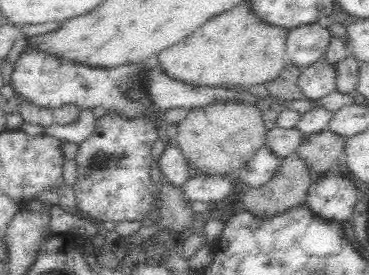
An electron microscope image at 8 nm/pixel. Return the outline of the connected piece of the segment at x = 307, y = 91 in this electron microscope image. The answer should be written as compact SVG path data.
M324 52L317 61L302 68L298 84L305 97L316 100L336 91L336 79L336 64L331 63Z

